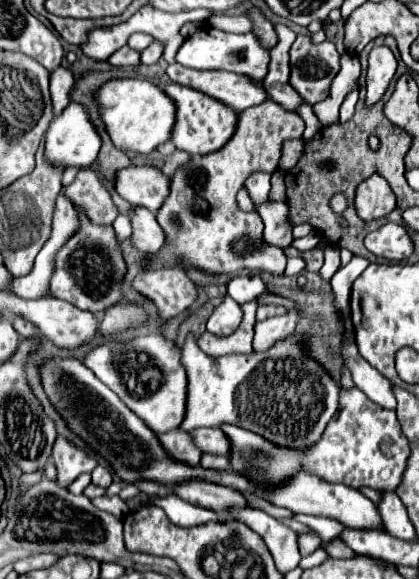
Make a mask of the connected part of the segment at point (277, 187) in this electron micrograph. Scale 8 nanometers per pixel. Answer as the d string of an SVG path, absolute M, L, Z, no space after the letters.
M272 173L272 189L270 189L270 197L274 201L284 201L286 187L284 187L284 175L282 173Z

